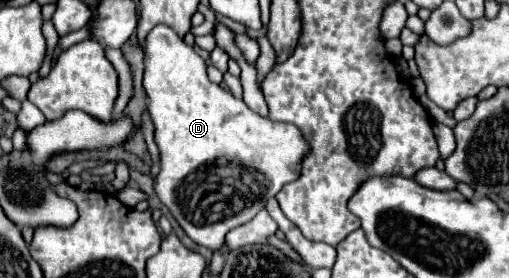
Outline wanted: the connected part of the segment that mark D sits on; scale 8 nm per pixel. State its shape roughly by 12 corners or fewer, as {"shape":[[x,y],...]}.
{"shape":[[144,41],[156,193],[216,251],[300,175],[300,129]]}

